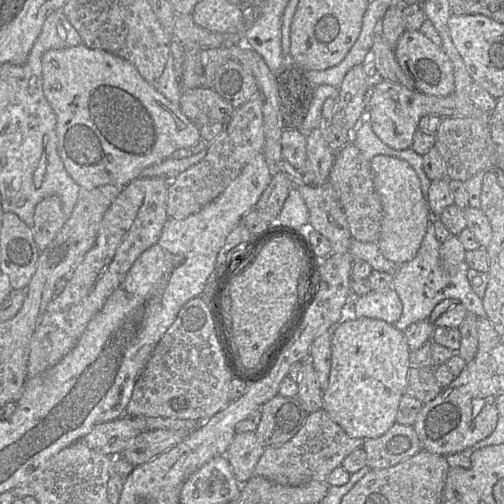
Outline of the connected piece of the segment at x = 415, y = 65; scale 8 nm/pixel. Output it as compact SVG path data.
M419 30L404 31L394 47L394 54L401 69L413 81L416 90L435 96L448 96L454 93L454 70L451 60L441 46L433 43Z

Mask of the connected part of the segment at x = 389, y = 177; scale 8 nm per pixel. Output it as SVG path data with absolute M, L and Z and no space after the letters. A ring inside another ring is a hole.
M376 155L370 161L372 181L382 205L380 233L376 241L381 254L398 265L412 260L431 221L427 199L411 165L397 157Z

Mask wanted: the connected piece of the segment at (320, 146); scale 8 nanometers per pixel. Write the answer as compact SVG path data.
M323 127L306 133L306 170L303 173L304 183L320 186L328 181L335 154L329 149L323 136Z

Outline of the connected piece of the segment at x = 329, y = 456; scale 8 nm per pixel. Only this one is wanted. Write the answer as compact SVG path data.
M324 409L308 414L303 426L288 442L277 447L266 447L254 475L286 486L305 485L311 481L326 481L331 472L341 466L354 450L363 447L367 439L350 437Z

